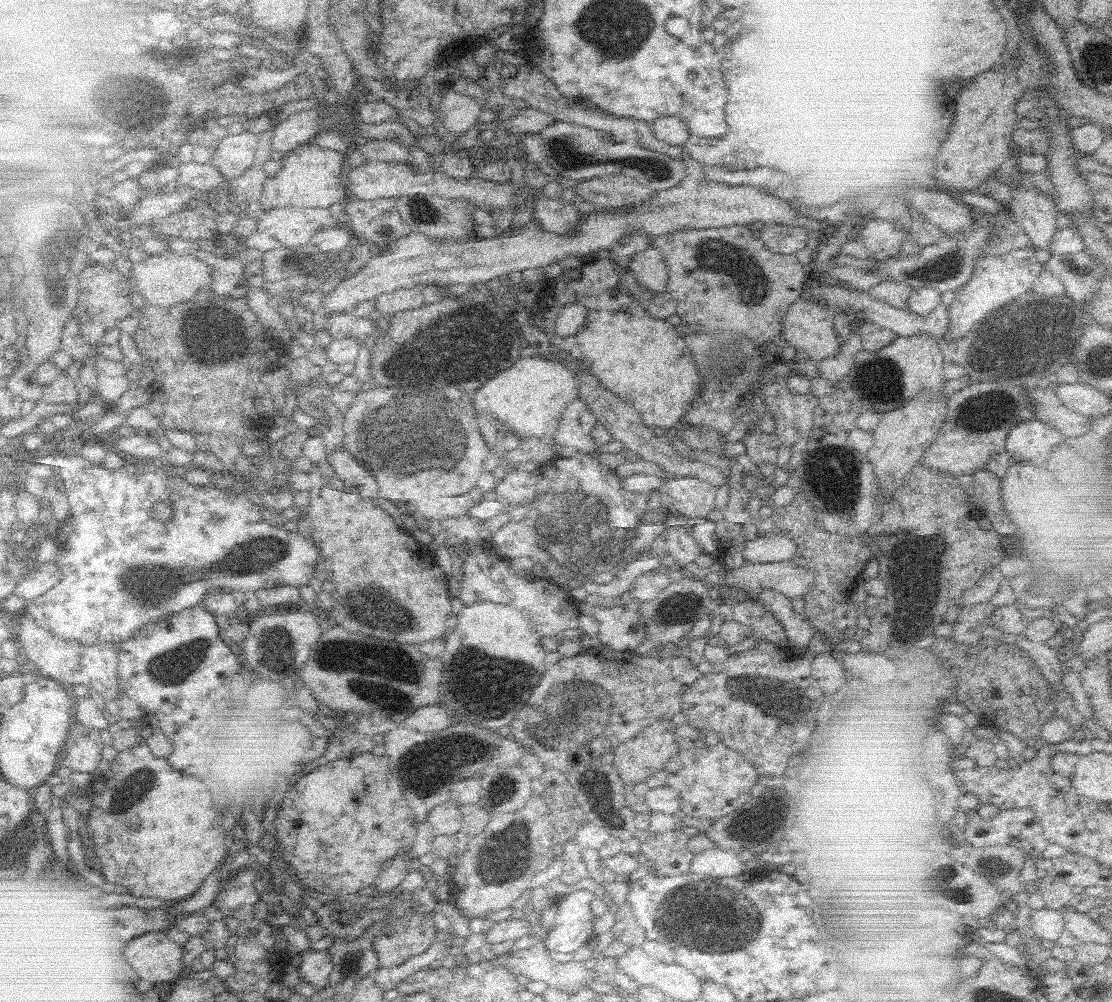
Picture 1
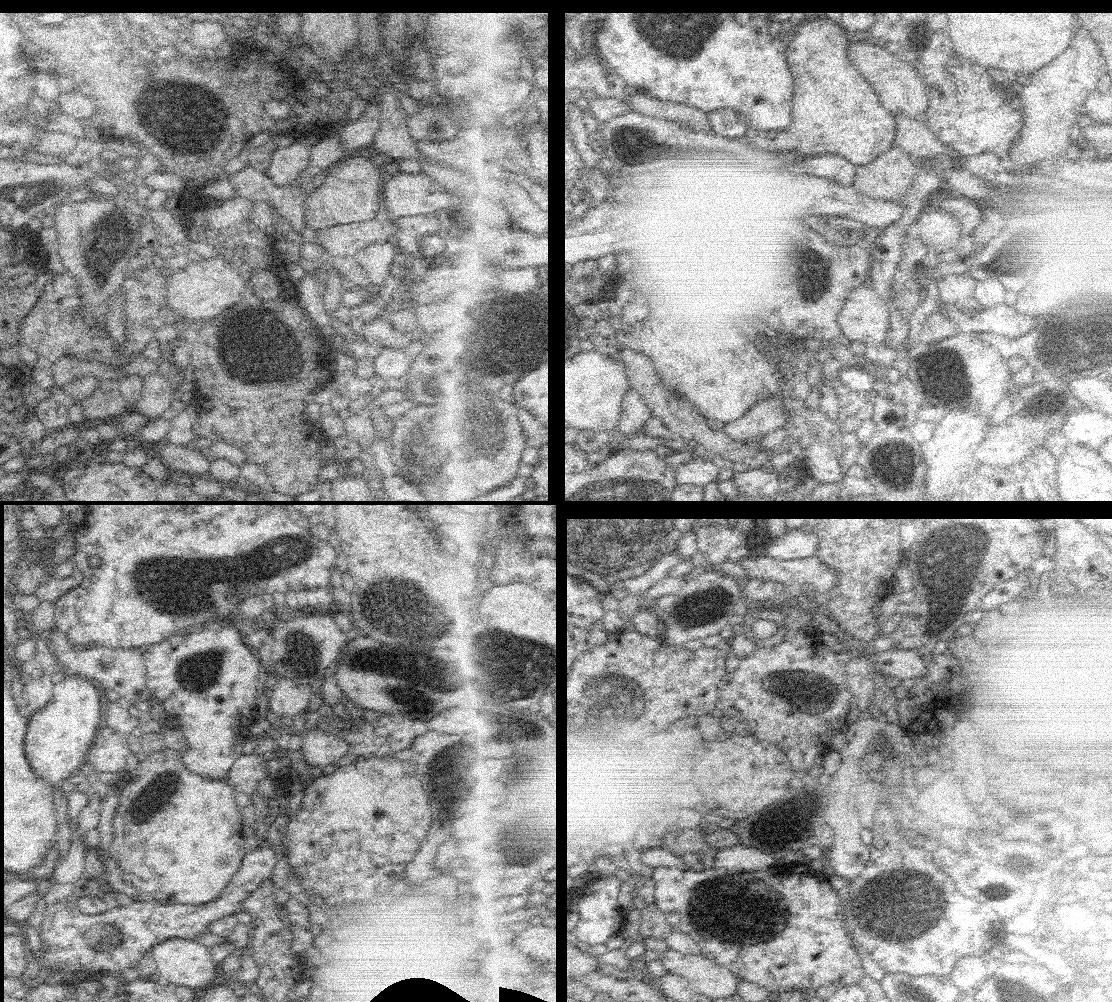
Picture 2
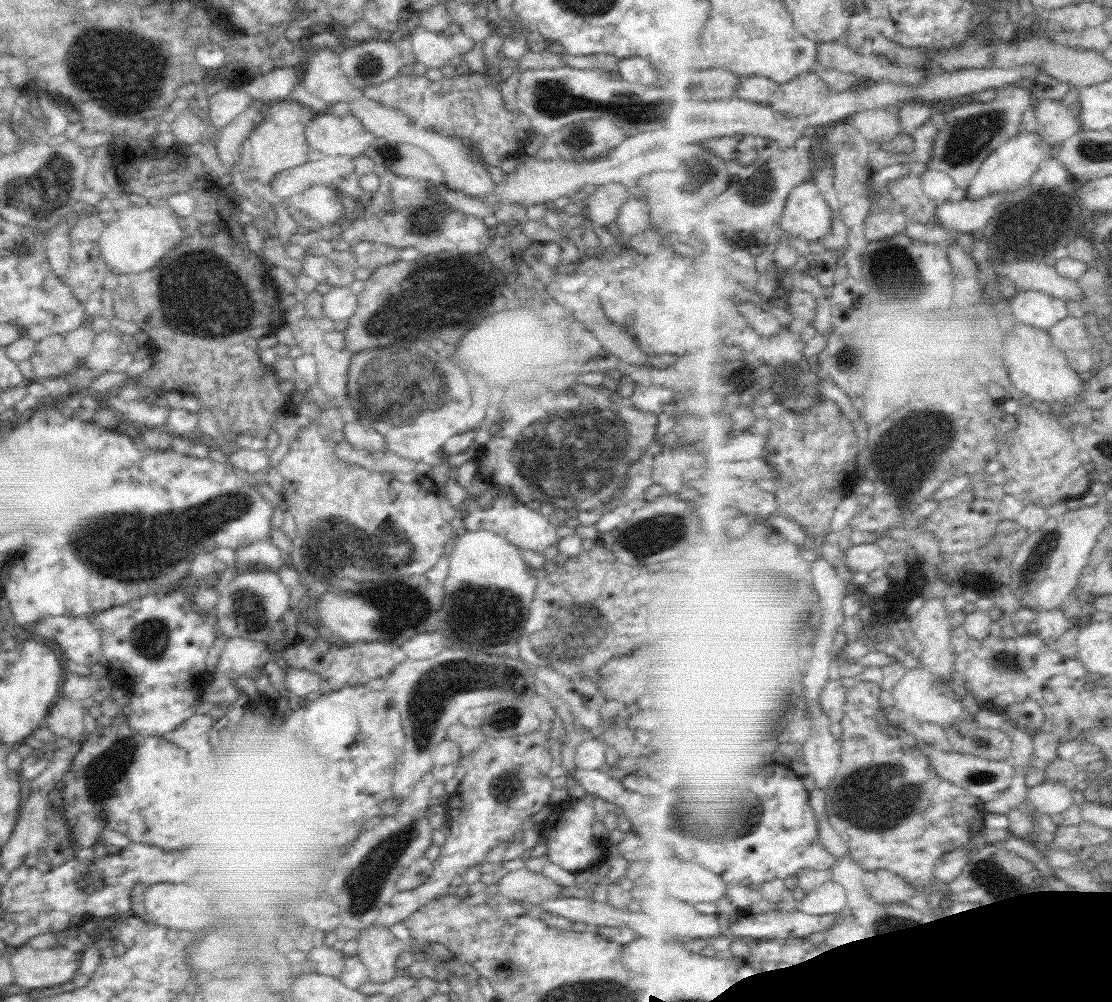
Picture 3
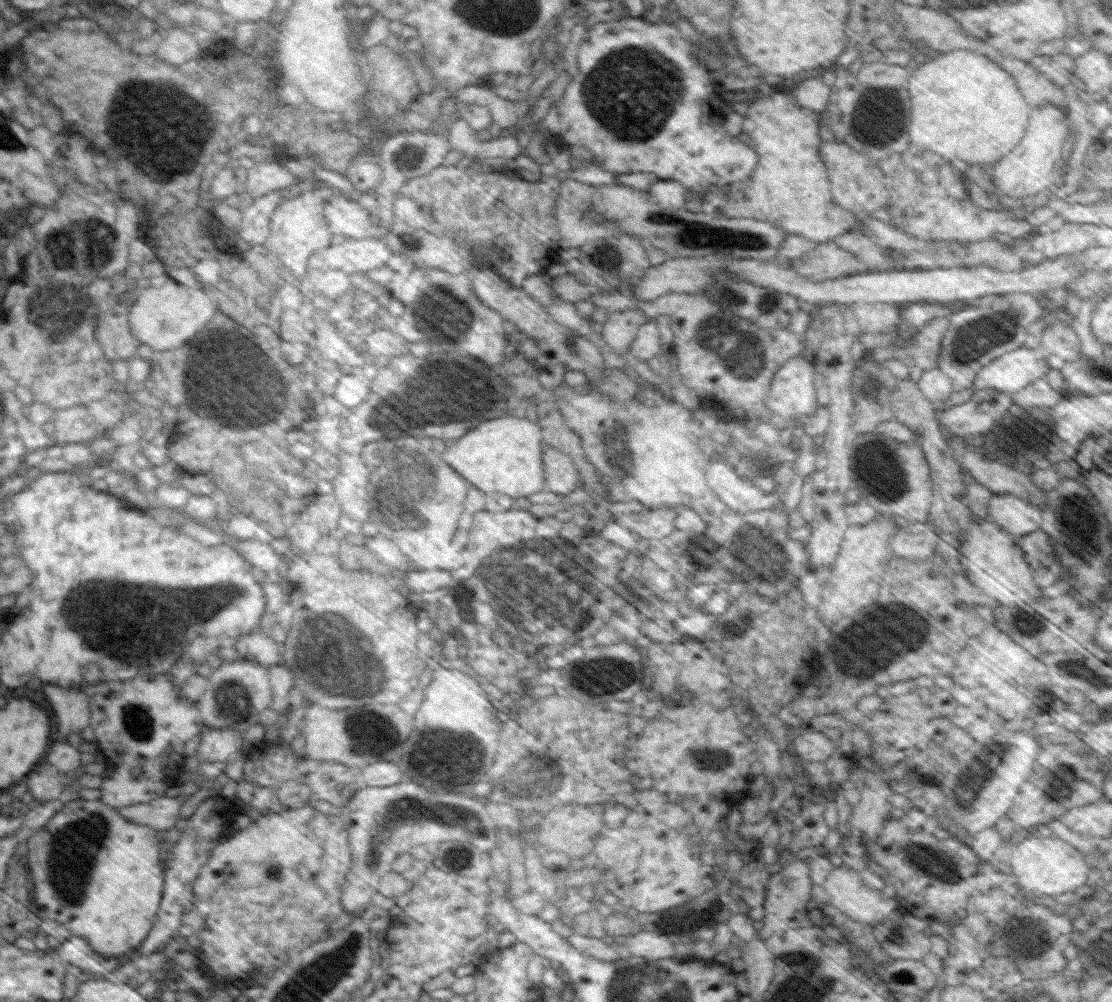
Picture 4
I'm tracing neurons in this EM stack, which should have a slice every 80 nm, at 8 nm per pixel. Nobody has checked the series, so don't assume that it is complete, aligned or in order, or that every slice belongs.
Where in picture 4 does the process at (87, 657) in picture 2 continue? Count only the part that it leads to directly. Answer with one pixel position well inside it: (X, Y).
(73, 712)

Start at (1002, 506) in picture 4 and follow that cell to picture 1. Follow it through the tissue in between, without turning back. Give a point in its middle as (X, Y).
(1029, 440)

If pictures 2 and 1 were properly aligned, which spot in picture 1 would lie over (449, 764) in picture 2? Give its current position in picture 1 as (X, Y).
(423, 763)

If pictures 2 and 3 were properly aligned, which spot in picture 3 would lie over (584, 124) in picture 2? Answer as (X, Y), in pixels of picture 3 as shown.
(499, 78)

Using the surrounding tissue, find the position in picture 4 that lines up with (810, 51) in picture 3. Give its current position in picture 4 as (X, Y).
(843, 216)

